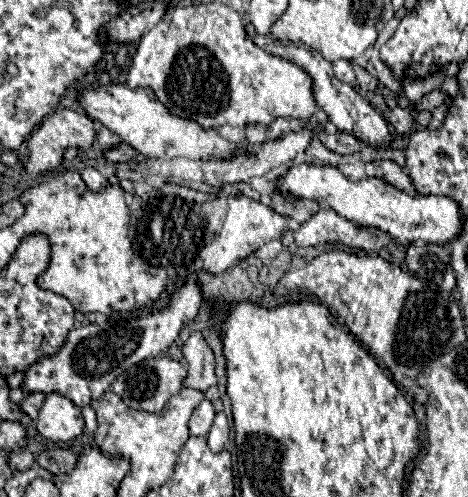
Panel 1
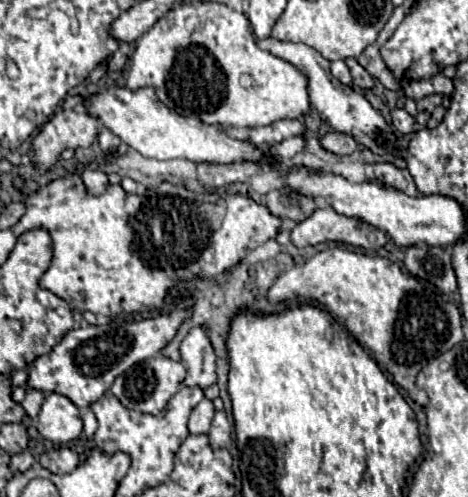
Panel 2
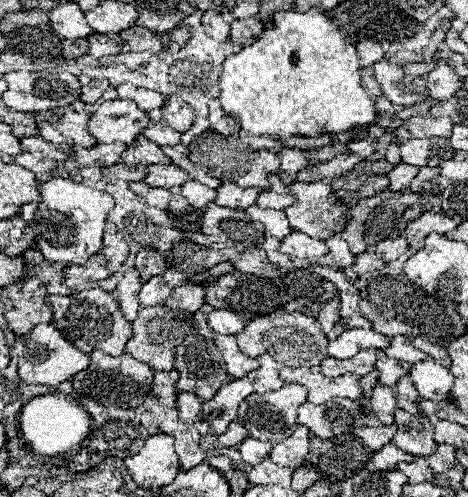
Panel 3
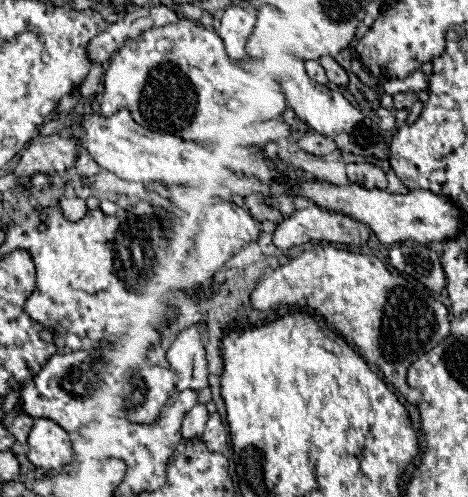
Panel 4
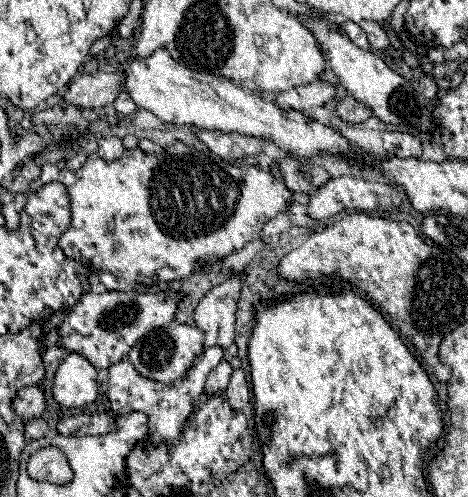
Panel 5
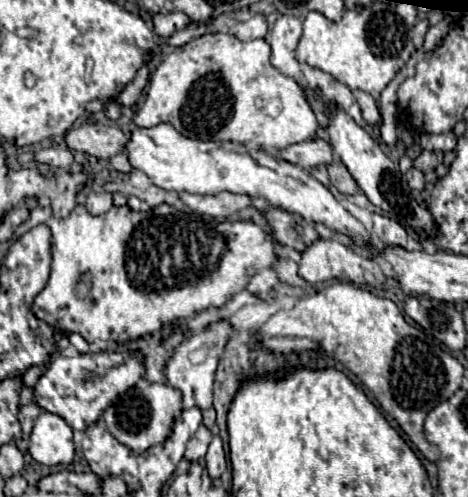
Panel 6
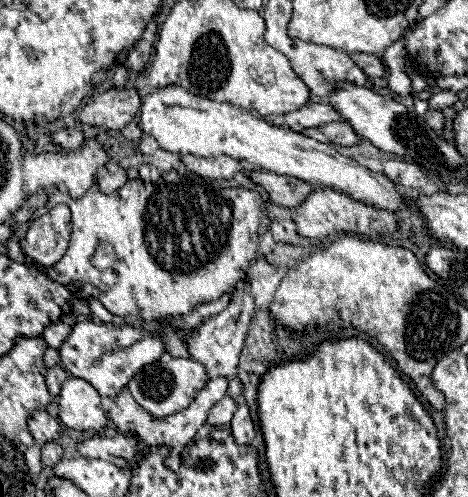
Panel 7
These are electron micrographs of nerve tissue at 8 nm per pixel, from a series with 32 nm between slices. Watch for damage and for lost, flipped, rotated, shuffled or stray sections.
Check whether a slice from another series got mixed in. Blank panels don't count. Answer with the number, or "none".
3

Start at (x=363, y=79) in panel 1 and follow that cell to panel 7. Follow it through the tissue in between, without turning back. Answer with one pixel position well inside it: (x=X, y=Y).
(x=374, y=68)

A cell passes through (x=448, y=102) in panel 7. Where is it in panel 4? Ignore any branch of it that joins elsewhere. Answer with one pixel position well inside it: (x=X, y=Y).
(x=406, y=101)

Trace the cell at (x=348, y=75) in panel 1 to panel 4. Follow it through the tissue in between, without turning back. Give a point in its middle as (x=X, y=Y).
(x=317, y=72)

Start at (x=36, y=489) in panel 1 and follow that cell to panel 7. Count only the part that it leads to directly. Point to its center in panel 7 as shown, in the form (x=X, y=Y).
(x=64, y=491)

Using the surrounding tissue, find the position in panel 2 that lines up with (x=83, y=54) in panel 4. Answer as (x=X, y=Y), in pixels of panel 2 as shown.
(x=111, y=31)

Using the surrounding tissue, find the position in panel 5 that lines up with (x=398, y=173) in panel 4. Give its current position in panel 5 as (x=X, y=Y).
(x=434, y=141)

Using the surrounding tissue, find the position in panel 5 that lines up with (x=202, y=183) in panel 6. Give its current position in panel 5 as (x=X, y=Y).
(x=208, y=118)

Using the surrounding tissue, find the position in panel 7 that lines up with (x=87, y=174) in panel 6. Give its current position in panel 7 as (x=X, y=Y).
(x=99, y=151)

